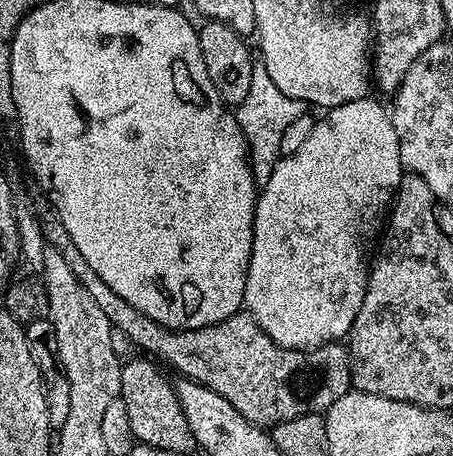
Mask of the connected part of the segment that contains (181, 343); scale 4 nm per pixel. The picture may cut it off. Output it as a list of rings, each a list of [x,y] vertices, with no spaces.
[[[48,202],[36,204],[35,211],[43,224],[46,244],[63,253],[63,261],[67,261],[71,273],[79,277],[79,285],[91,293],[95,305],[103,309],[103,314],[118,336],[126,335],[141,350],[138,352],[156,357],[162,364],[165,362],[177,367],[178,376],[210,387],[219,393],[219,397],[231,401],[231,405],[235,405],[235,409],[239,409],[249,423],[269,429],[300,415],[321,415],[335,405],[343,393],[351,390],[353,360],[344,342],[324,343],[322,347],[304,351],[280,347],[271,337],[267,337],[265,330],[248,313],[238,313],[221,323],[194,331],[173,331],[151,321],[151,317],[127,305],[127,301],[123,301],[123,297],[119,297],[115,289],[111,289],[107,281],[103,281],[99,273],[87,265],[87,261],[83,261],[83,253],[75,249],[71,233],[63,229]]]

